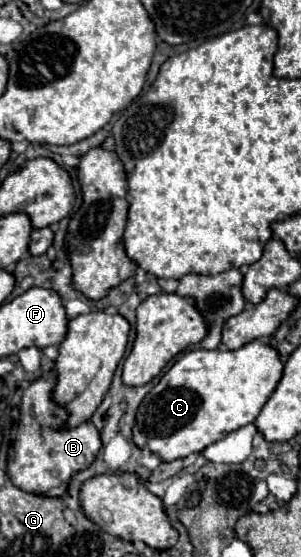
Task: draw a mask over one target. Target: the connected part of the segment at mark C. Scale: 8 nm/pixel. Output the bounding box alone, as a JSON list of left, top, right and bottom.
[133,341,285,461]

